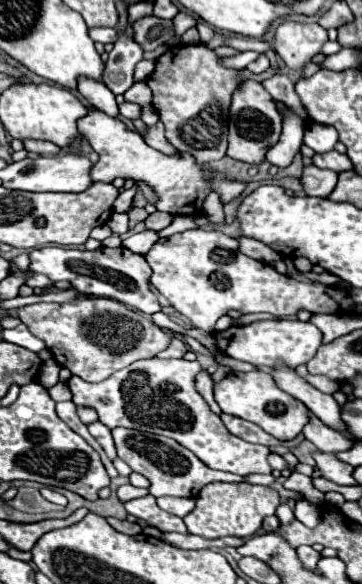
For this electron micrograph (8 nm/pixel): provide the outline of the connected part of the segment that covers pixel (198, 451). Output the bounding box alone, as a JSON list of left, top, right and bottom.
[68,358,272,476]

